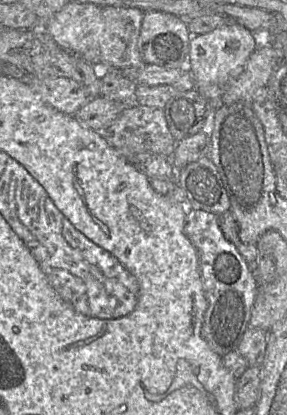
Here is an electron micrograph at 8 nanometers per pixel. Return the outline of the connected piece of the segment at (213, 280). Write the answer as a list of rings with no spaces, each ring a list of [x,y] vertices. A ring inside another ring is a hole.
[[[199,209],[191,210],[185,217],[184,233],[197,251],[207,300],[202,337],[214,352],[223,357],[238,349],[249,327],[258,284],[244,257],[235,245],[224,237],[217,215]]]

